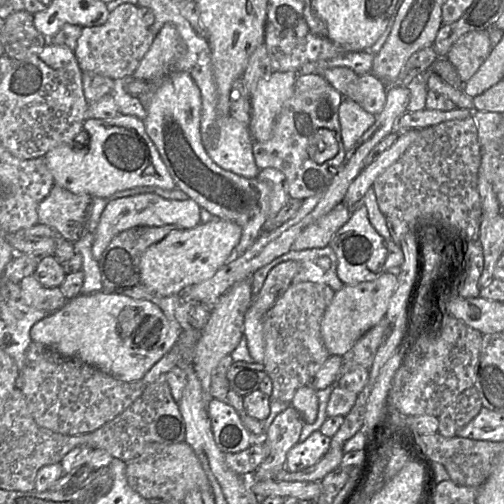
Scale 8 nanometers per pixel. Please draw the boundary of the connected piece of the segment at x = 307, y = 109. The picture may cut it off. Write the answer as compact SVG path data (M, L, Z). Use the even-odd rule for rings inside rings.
M331 85L294 93L284 103L276 117L270 138L265 142L254 142L253 156L256 166L260 170L275 168L283 172L288 181L290 198L303 201L323 192L344 161L347 151L342 141L339 122L339 106L343 99ZM320 128L334 132L338 153L326 162L317 164L309 157L308 145L314 133Z

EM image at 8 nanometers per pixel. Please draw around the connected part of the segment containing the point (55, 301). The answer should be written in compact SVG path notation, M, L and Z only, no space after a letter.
M34 275L23 278L19 286L25 303L35 309L53 313L60 310L67 302L59 287L46 288Z

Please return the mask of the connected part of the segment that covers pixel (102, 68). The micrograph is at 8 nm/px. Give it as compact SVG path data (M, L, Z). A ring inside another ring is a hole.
M124 3L110 12L104 24L82 28L73 51L83 73L94 73L113 80L133 78L133 73L149 51L155 38L140 17L139 8L138 5Z

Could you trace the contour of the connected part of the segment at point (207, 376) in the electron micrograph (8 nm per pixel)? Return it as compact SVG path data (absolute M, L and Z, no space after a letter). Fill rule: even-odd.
M251 279L235 283L215 304L211 305L210 319L202 329L201 336L194 348L193 366L202 388L202 398L207 408L213 399L211 395L212 372L220 360L230 355L240 343L244 329L244 316L253 300Z

